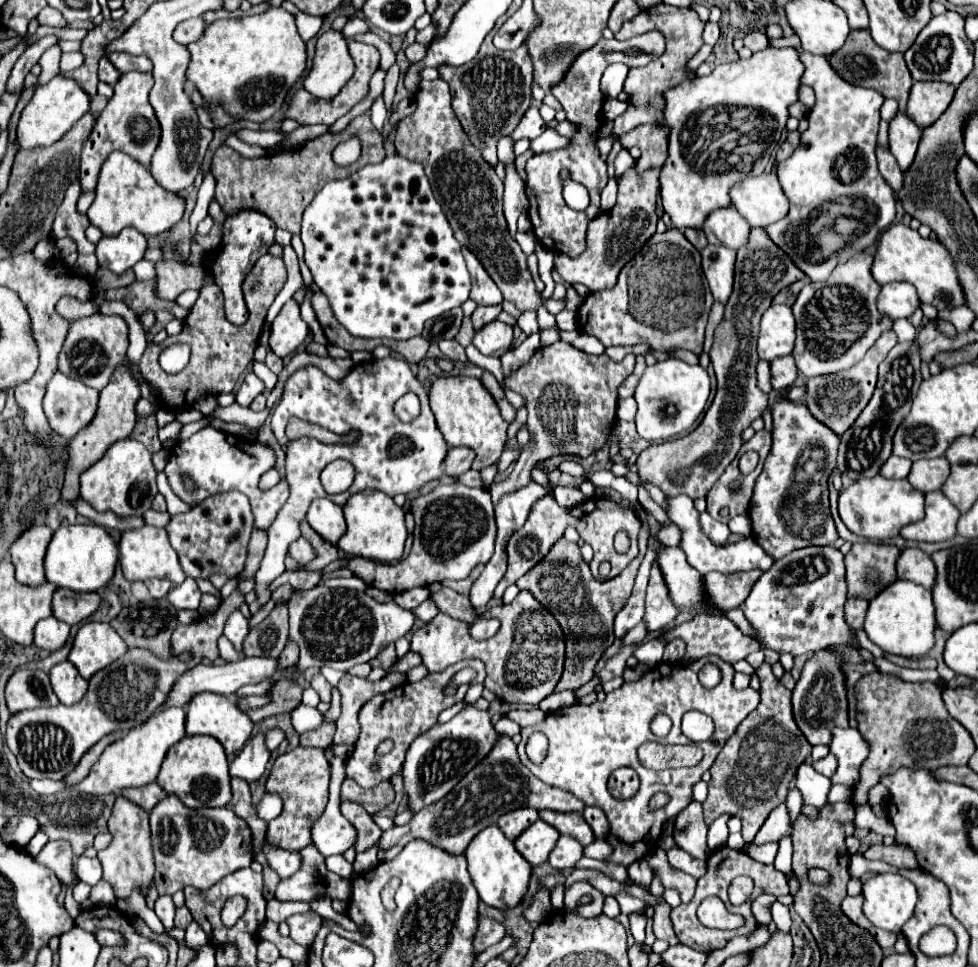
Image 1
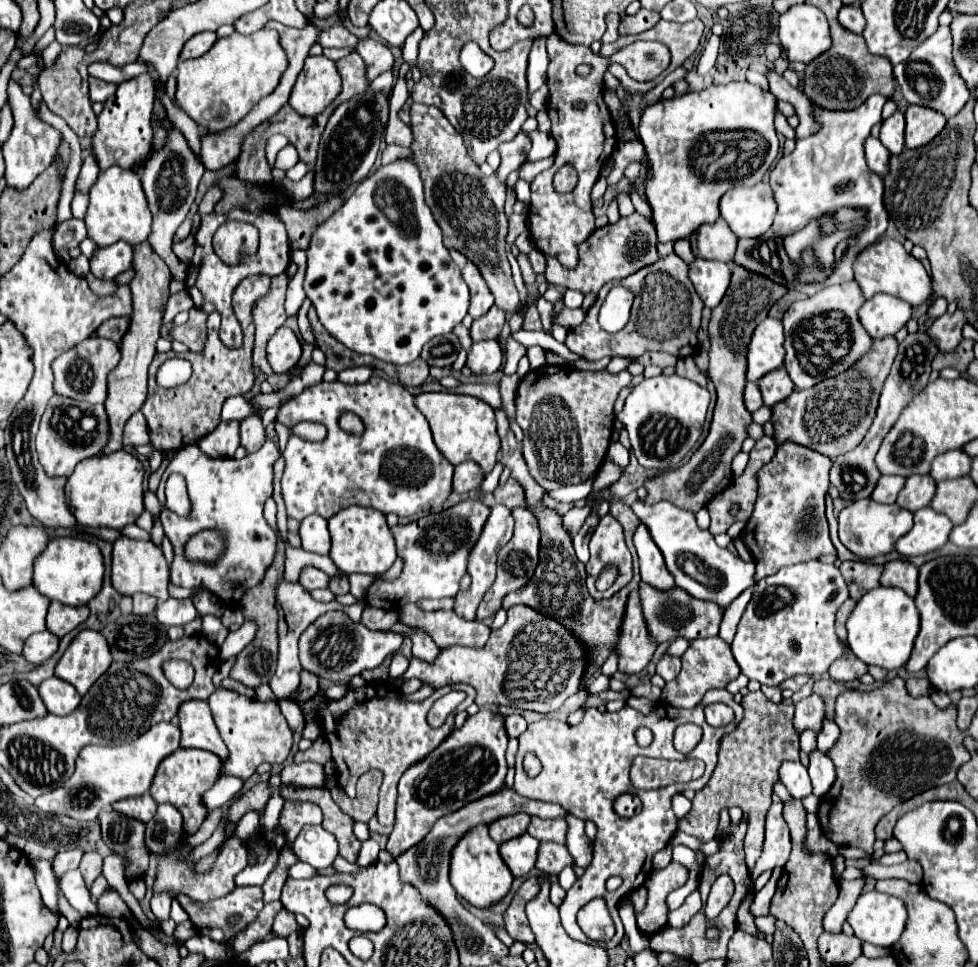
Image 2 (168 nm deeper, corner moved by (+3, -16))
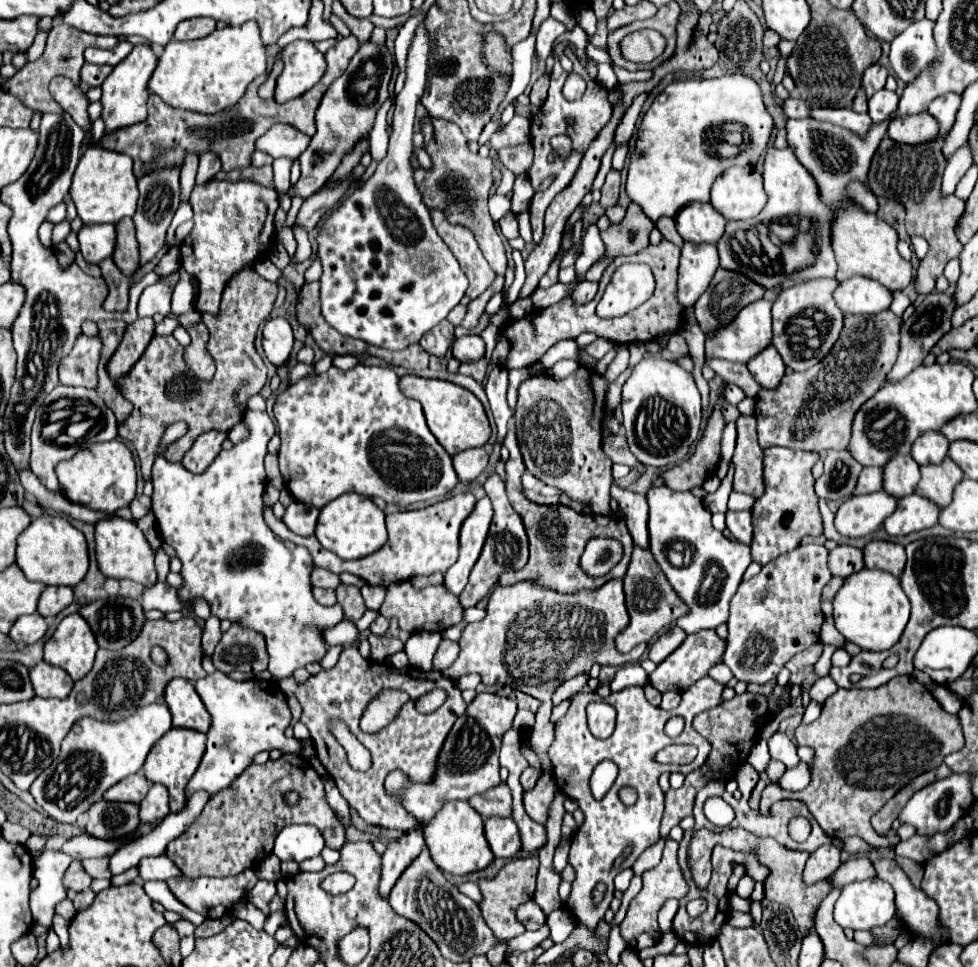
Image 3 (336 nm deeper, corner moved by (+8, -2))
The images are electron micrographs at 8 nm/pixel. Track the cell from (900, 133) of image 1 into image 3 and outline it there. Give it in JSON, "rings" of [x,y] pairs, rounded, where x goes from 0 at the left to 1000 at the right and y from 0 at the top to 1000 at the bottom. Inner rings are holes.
{"rings":[[[906,91],[898,93],[890,103],[888,103],[888,118],[894,126],[902,126],[910,122],[910,118],[918,112],[918,97],[910,95]]]}

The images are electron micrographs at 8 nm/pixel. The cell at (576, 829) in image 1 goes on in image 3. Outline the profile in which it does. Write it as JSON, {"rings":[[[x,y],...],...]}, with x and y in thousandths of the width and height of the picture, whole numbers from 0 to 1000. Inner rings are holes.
{"rings":[[[556,800],[544,817],[536,819],[536,836],[546,850],[556,852],[560,848],[560,834],[566,825],[566,819],[569,811],[564,809],[564,800]]]}

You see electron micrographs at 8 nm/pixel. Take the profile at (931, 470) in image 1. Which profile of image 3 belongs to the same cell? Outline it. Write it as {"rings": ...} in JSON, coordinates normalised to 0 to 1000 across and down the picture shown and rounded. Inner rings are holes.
{"rings":[[[916,472],[908,482],[902,484],[902,505],[916,515],[928,513],[935,509],[941,496],[941,482],[933,472]]]}

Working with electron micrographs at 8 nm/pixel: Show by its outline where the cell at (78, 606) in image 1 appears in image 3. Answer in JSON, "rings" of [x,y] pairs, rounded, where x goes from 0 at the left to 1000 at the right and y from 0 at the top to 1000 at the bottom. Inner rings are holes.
{"rings":[[[47,606],[39,620],[39,633],[49,639],[57,637],[61,631],[65,631],[74,623],[74,608],[70,606]]]}

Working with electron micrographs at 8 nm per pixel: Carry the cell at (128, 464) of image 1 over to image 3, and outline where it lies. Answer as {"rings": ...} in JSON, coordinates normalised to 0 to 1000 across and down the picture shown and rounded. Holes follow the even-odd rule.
{"rings":[[[123,455],[82,463],[72,476],[65,476],[57,482],[57,490],[65,507],[65,513],[72,519],[88,523],[92,527],[117,532],[121,525],[131,523],[139,511],[139,480],[135,467]]]}

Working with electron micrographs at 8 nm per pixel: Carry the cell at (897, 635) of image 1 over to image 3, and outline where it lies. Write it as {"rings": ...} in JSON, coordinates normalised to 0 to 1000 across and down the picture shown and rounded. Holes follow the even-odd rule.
{"rings":[[[879,589],[869,594],[853,616],[853,647],[867,662],[877,666],[881,672],[902,674],[912,670],[922,658],[928,639],[930,623],[920,608],[920,600],[900,589]]]}

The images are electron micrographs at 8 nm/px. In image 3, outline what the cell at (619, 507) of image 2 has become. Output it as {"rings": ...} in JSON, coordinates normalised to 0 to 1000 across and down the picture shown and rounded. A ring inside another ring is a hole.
{"rings":[[[519,441],[519,449],[515,453],[515,461],[521,465],[521,474],[517,478],[517,507],[519,507],[519,515],[521,521],[526,523],[526,527],[532,532],[536,546],[542,558],[542,577],[539,583],[532,589],[518,589],[511,596],[511,604],[519,606],[519,604],[528,604],[534,600],[550,600],[556,606],[577,612],[577,614],[587,614],[591,610],[597,608],[611,608],[616,604],[620,604],[626,598],[636,598],[642,581],[644,581],[644,573],[646,573],[648,560],[640,541],[637,536],[626,536],[626,534],[605,534],[605,532],[589,532],[585,525],[581,523],[569,523],[569,525],[560,525],[560,523],[550,523],[546,519],[542,519],[534,509],[532,509],[532,492],[538,486],[536,478],[534,478],[534,469],[526,451],[526,441]],[[601,556],[630,556],[636,567],[638,567],[638,577],[630,583],[630,587],[626,587],[620,596],[611,596],[611,598],[601,598],[601,594],[597,594],[597,589],[593,587],[593,575],[597,571],[597,565],[601,563]]]}

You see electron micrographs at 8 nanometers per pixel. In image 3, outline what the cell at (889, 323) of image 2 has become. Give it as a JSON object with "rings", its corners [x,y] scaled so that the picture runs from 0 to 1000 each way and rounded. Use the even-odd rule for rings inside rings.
{"rings":[[[871,285],[857,294],[853,308],[863,325],[898,325],[902,321],[908,321],[912,302],[900,296],[896,290]]]}

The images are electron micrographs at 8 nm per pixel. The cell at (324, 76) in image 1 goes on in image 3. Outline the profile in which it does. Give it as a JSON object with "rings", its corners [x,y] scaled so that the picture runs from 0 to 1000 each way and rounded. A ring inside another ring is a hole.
{"rings":[[[303,41],[290,48],[286,60],[290,70],[282,81],[282,105],[292,105],[311,97],[311,93],[317,93],[323,85],[327,85],[333,72],[331,56],[313,41]]]}

